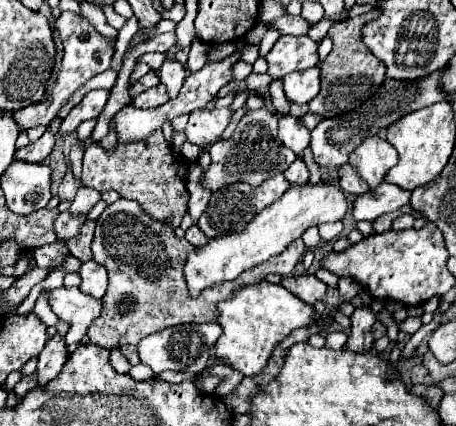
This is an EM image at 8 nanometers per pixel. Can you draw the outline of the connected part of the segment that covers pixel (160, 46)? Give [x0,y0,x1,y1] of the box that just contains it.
[129,32,177,62]

